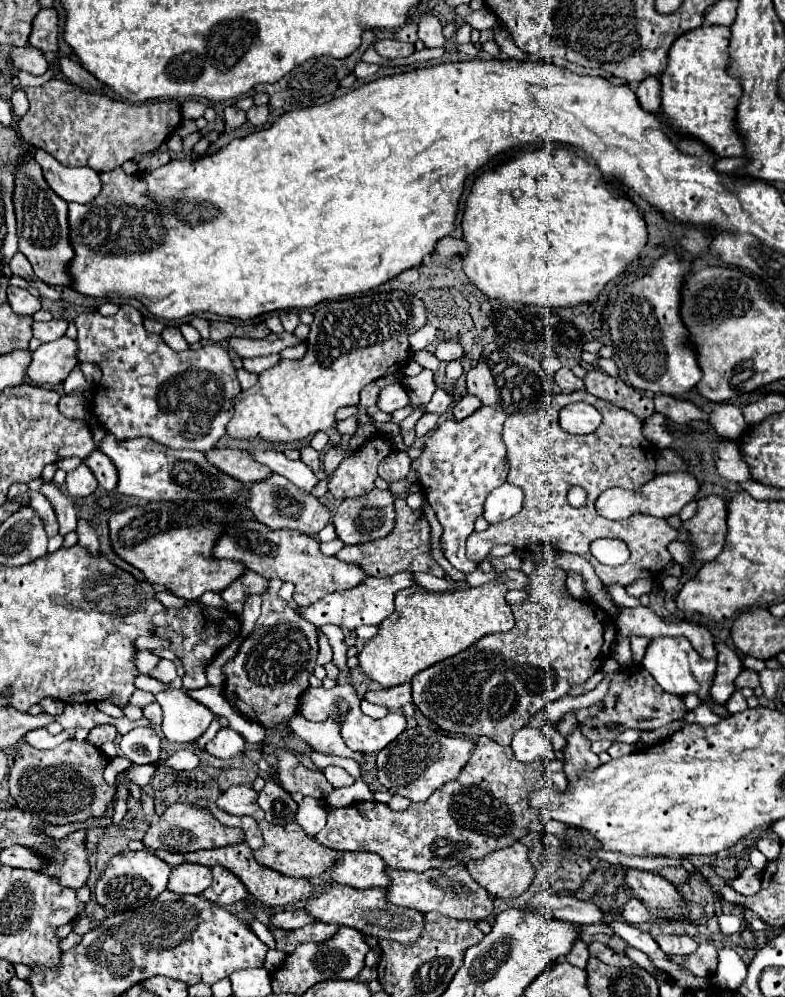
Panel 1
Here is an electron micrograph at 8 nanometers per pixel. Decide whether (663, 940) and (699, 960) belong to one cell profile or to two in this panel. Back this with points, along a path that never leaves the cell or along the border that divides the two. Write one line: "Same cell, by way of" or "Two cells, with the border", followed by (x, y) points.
Two cells, with the border (668, 956), (691, 955), (692, 953), (694, 953), (694, 951), (697, 951), (699, 945)

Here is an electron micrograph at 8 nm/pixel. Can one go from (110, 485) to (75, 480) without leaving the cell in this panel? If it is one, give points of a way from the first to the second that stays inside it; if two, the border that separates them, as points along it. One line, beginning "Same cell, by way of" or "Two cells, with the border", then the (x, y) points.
Two cells, with the border (83, 462), (90, 468), (90, 471), (93, 471), (93, 474), (96, 476), (96, 479), (98, 480), (99, 489)

